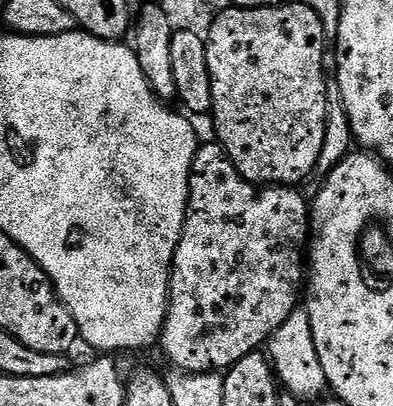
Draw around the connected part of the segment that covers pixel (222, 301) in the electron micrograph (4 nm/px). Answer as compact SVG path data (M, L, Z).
M210 140L206 146L205 143L198 145L189 169L189 203L181 239L173 257L173 268L169 276L169 310L165 314L165 328L159 339L159 350L165 353L166 360L173 365L173 368L180 368L190 374L225 372L236 362L243 360L243 356L260 351L268 343L275 328L279 328L279 324L283 324L283 320L287 320L287 316L291 316L291 312L298 309L297 293L300 290L302 293L303 290L303 255L306 253L310 238L311 206L300 189L262 186L255 182L248 182L235 168L235 164L231 164L220 142Z

